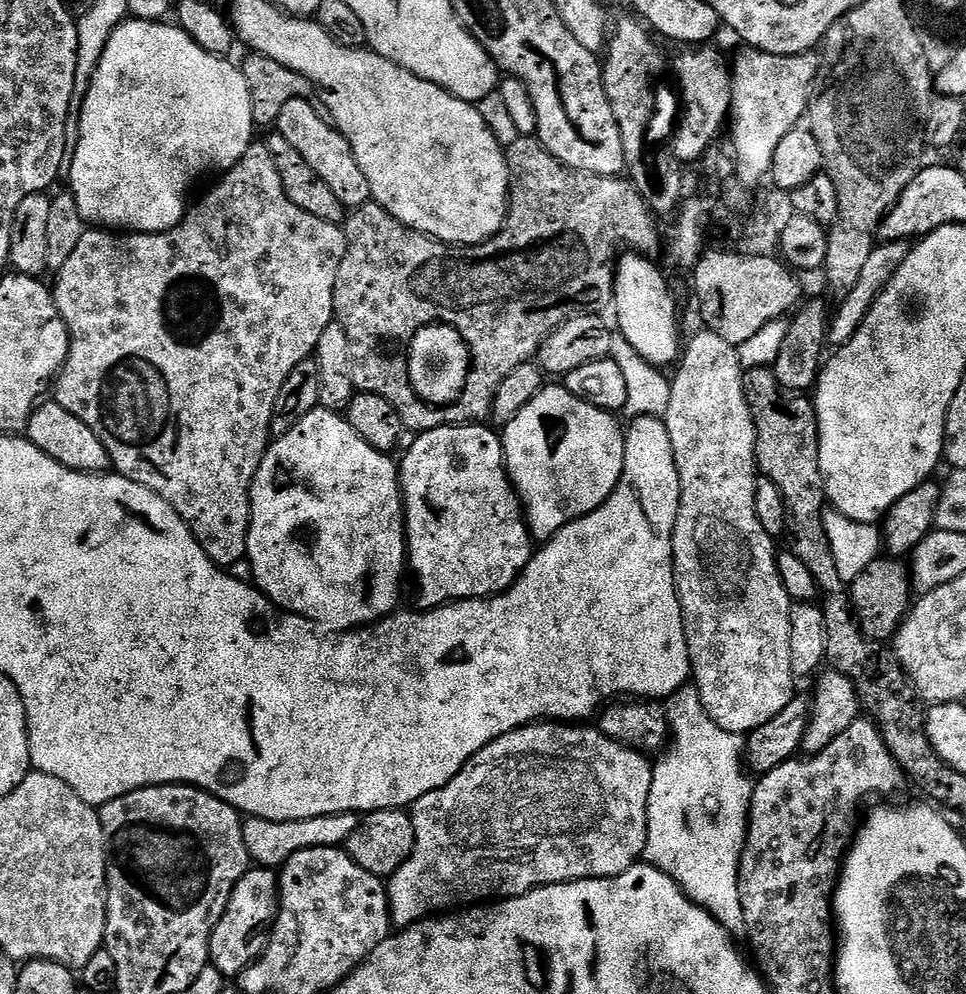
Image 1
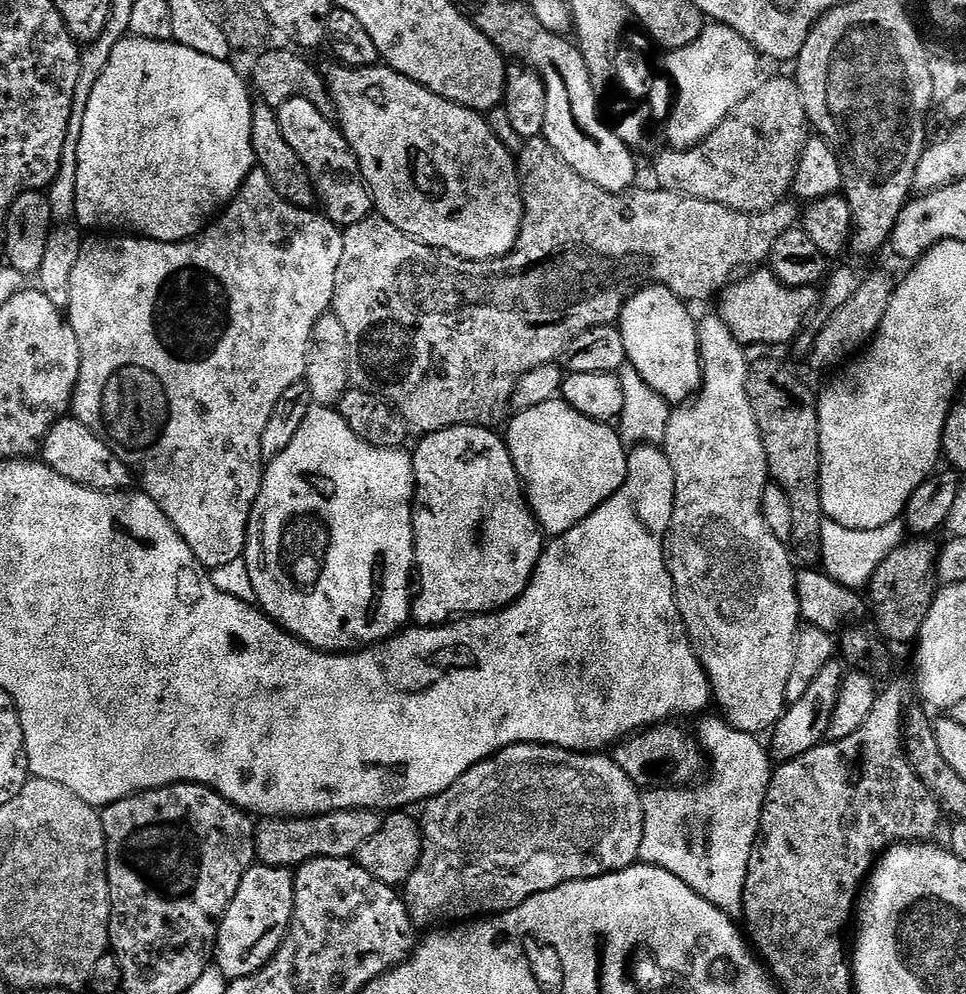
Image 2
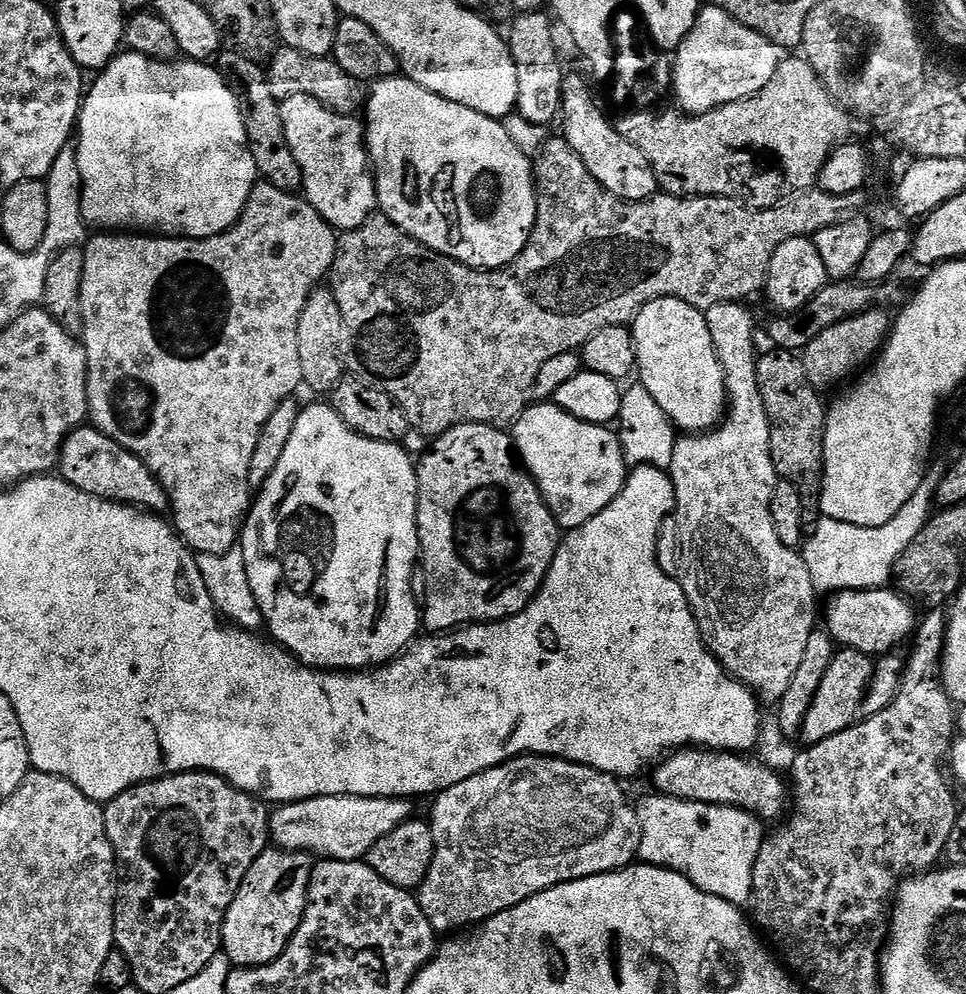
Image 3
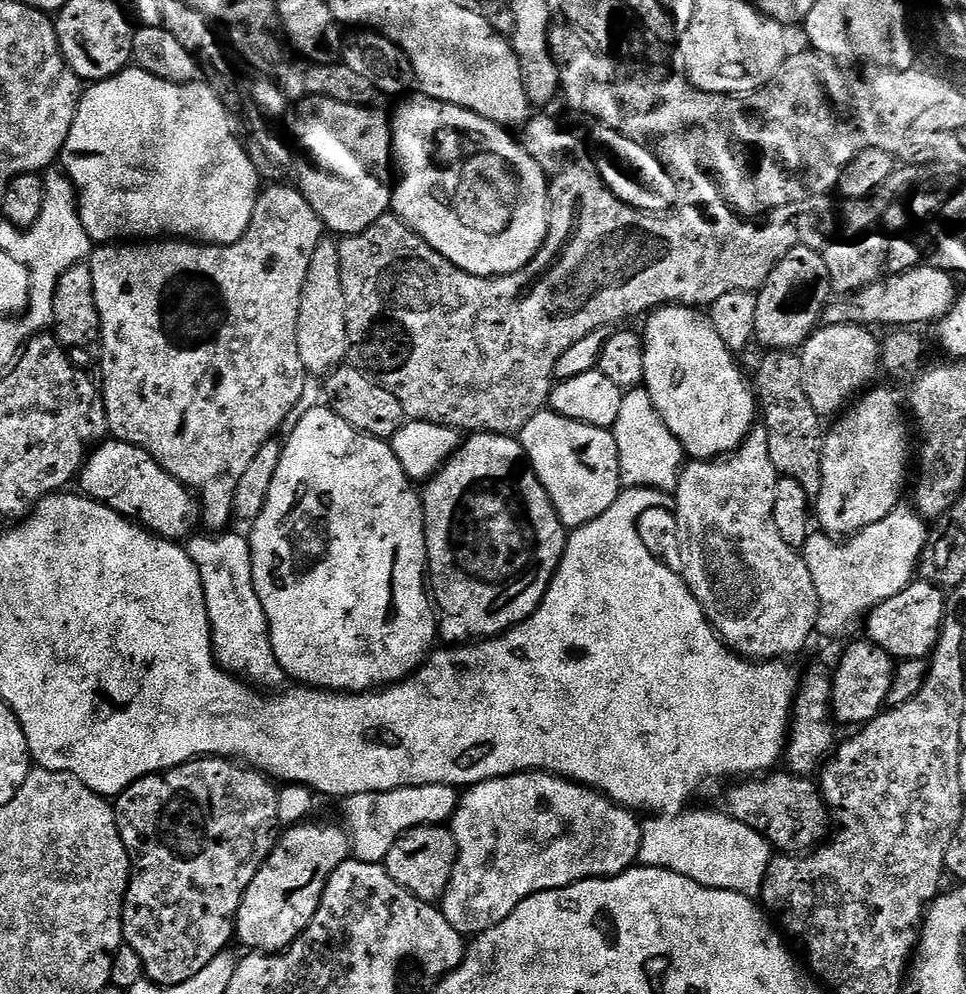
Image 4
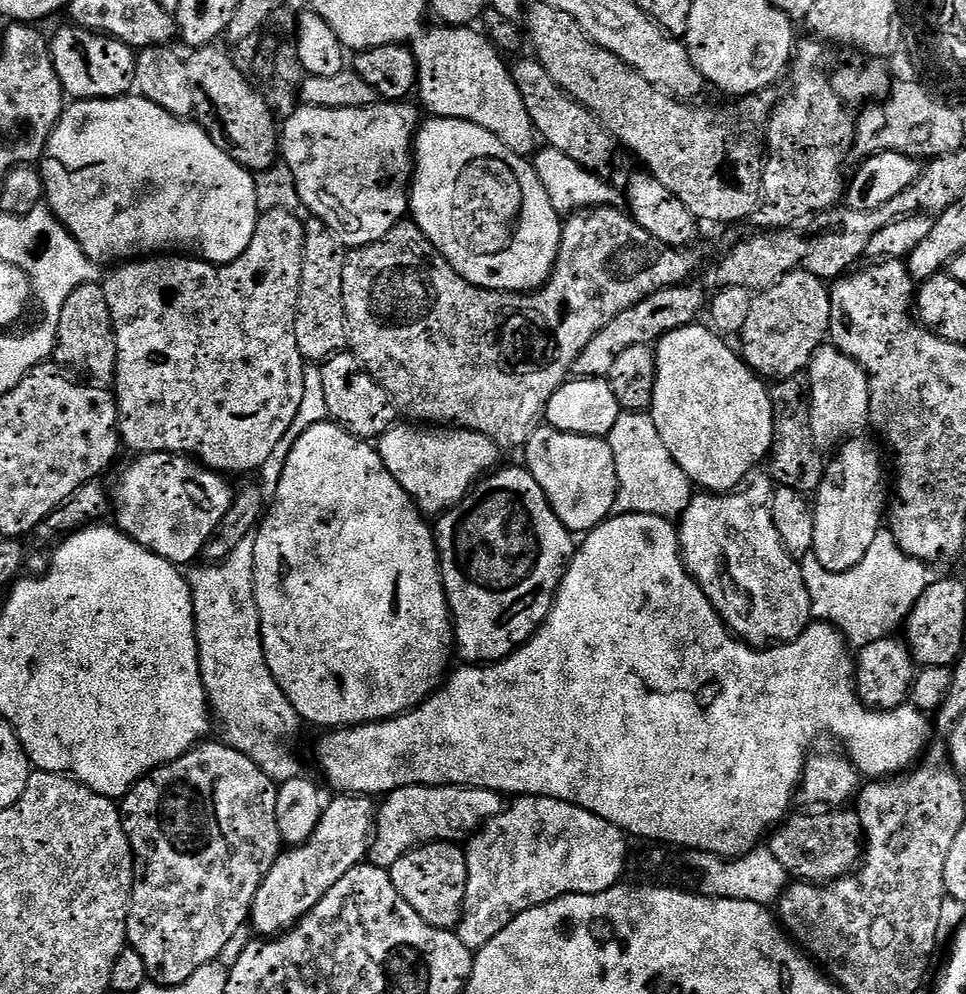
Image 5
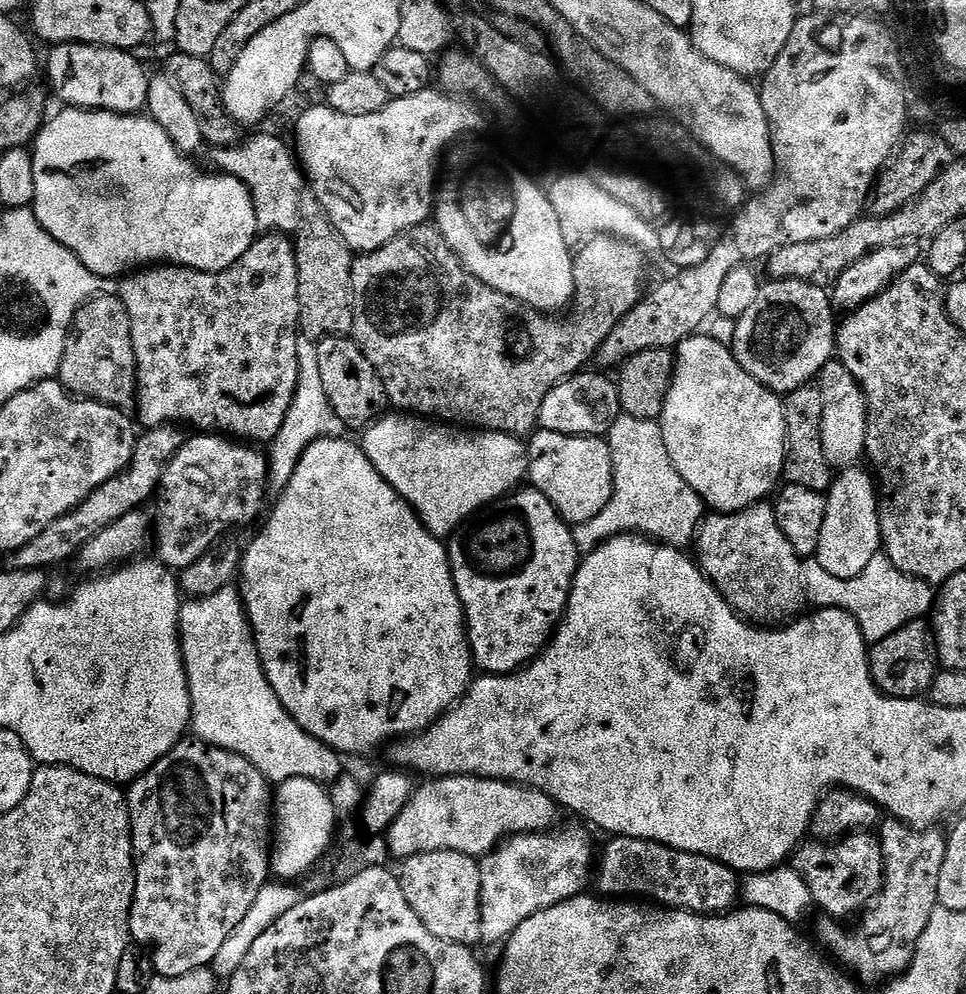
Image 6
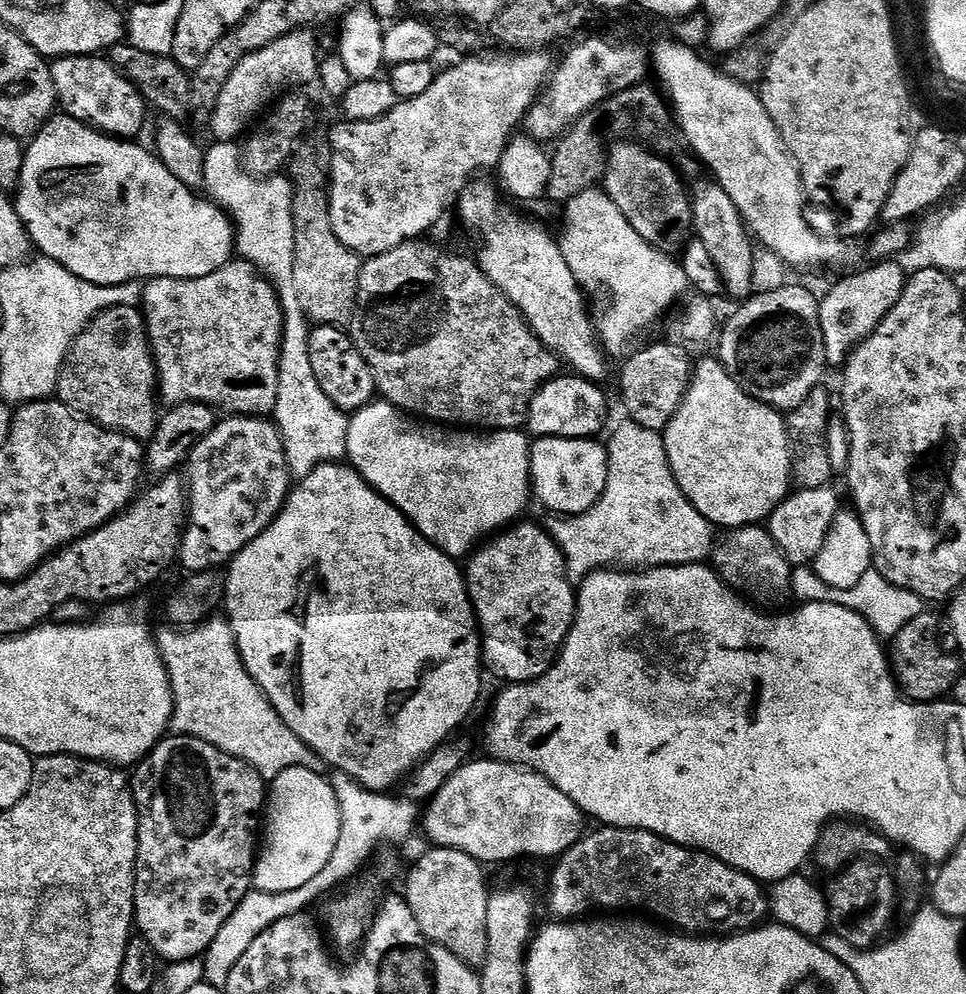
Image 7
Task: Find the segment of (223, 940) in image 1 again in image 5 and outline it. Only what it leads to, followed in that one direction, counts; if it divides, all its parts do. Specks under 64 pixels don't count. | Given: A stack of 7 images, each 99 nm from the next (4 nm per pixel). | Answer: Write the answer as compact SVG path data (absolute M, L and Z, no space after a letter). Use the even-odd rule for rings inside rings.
M336 794L329 804L327 801L314 834L310 834L305 844L281 851L262 886L258 886L252 903L251 927L256 927L261 932L257 933L264 938L275 938L296 927L339 880L368 860L377 811L377 805L369 797L359 794Z

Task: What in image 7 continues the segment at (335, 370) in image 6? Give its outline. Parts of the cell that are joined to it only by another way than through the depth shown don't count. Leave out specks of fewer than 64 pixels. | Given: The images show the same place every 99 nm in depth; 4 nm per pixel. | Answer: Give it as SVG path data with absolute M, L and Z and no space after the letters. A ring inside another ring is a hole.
M334 324L315 325L308 333L308 341L310 342L310 350L308 351L310 367L314 369L314 378L318 378L318 386L322 386L326 398L330 398L330 402L334 402L334 406L338 406L338 410L347 414L355 414L377 399L374 374L366 362L366 358L362 358L362 354L356 343L352 341L351 335L343 327Z

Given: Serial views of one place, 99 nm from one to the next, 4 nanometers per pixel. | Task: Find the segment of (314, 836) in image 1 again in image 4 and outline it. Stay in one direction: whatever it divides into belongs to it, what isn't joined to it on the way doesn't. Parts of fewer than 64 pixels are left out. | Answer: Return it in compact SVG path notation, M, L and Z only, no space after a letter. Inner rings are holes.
M448 784L410 786L389 792L371 792L347 797L343 801L342 824L350 841L351 855L367 864L383 865L398 838L415 828L447 825L456 813L457 803L457 789Z

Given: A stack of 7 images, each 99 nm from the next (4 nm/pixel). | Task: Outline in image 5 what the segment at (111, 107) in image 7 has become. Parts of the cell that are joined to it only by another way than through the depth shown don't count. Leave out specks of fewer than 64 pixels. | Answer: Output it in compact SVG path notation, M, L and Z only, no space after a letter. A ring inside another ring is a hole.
M67 26L60 28L50 40L54 70L62 82L65 93L76 100L115 100L118 96L129 95L136 83L136 55L130 46L113 36L105 36L99 32L91 32L89 28Z

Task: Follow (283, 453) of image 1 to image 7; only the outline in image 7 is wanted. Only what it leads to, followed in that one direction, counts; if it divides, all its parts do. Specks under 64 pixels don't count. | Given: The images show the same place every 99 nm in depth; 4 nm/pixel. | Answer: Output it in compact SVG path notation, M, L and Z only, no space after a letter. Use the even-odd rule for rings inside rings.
M344 462L329 463L318 465L318 467L309 474L304 480L299 481L289 491L288 498L284 502L284 509L276 516L275 522L268 527L262 534L258 534L258 538L254 538L254 542L250 542L242 549L237 556L232 557L226 568L226 579L224 582L224 593L222 604L228 607L226 619L232 625L234 634L236 635L236 645L240 651L242 662L246 666L246 670L254 678L254 682L264 692L267 698L274 706L274 710L282 718L282 722L286 722L286 726L290 726L290 730L294 730L294 734L298 734L298 738L302 738L302 742L306 742L310 746L310 750L315 752L329 769L336 772L344 772L357 784L362 785L367 792L387 792L391 793L392 788L401 783L405 778L412 775L416 771L416 767L427 759L432 752L441 747L449 739L451 732L456 732L468 720L468 715L476 708L476 703L480 700L480 691L484 688L484 676L482 671L482 641L480 638L480 625L476 623L476 612L472 608L472 599L468 597L468 581L465 573L462 571L453 557L445 554L441 548L436 548L416 529L409 520L404 517L399 510L390 503L385 496L380 496L377 492L360 477L359 472L355 468Z

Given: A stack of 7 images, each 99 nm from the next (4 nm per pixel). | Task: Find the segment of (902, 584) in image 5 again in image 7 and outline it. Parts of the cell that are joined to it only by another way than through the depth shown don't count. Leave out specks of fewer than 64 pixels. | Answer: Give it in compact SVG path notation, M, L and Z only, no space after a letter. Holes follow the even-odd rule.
M796 566L792 569L791 595L797 596L797 601L806 604L846 606L868 619L876 629L877 636L881 638L896 636L898 630L902 630L902 626L906 626L906 622L911 622L914 618L918 618L918 614L926 611L926 601L921 596L910 590L902 590L898 586L894 586L894 582L886 582L886 578L882 578L882 574L875 570L862 574L858 586L850 586L850 590L838 590L826 586L826 582L822 582L822 578L818 578L815 567Z

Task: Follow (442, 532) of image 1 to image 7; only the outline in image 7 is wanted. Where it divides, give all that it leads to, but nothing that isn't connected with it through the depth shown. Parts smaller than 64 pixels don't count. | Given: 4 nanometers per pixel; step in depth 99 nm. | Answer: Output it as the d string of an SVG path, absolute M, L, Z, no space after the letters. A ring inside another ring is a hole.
M517 522L493 535L487 542L481 543L466 560L468 597L472 599L476 623L480 625L483 667L489 673L492 671L498 679L504 680L500 682L508 684L531 684L546 675L556 663L556 657L560 655L576 620L578 592L573 577L568 575L568 563L564 560L562 550L556 545L556 539L547 527L539 528L536 524L524 523Z

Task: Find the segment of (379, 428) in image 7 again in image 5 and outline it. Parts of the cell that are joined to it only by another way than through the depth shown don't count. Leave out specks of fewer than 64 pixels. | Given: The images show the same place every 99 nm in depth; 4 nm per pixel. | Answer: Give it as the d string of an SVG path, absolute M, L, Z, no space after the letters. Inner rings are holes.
M416 422L397 423L380 437L378 451L386 470L394 474L402 490L428 518L439 517L454 507L477 480L501 463L502 455L500 445L486 434L451 426L421 426Z

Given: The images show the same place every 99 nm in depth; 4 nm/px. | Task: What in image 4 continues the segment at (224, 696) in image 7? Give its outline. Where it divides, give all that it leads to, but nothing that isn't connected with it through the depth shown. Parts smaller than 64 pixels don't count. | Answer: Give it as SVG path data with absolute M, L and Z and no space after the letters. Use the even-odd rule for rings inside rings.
M228 534L200 535L193 535L187 541L186 551L200 575L202 608L208 618L216 663L225 672L257 689L279 689L279 684L285 683L286 677L272 653L268 619L252 585L252 549L249 537L224 536Z

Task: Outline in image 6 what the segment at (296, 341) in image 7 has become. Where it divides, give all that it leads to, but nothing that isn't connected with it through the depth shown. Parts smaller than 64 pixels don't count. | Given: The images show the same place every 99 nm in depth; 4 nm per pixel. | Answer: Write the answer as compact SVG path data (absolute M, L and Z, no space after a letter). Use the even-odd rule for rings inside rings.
M252 136L229 148L211 154L215 171L238 178L250 190L254 202L256 227L272 234L295 233L300 221L300 200L306 191L306 177L294 155L276 136ZM307 338L298 342L298 374L296 393L292 405L287 410L282 430L269 443L268 457L268 497L276 500L284 493L290 478L293 477L294 467L301 460L302 454L309 445L322 437L341 437L345 433L344 423L330 406L330 398L326 398L326 390L322 390L322 378L318 371L318 350L315 343Z

